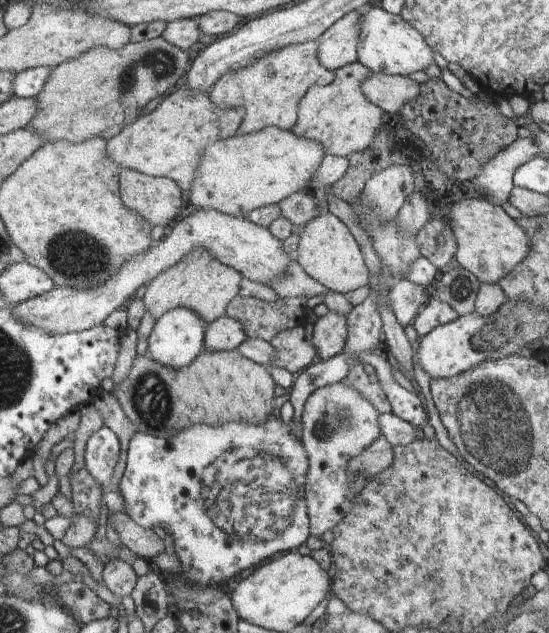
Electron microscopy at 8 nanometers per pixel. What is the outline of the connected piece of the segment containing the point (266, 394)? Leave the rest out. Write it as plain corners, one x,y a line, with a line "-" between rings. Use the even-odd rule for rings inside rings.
205,349
190,364
190,367
184,368
184,370
172,370
172,368
160,364
148,352
143,356
138,355
128,378
118,386
116,397
128,418
132,420
137,432
168,440
176,439
180,432
196,423
216,427
230,421
260,425
268,420
268,416
276,412
275,409
278,405
276,382
270,374
269,368
242,356
240,350
237,349
226,352
212,352
212,350

